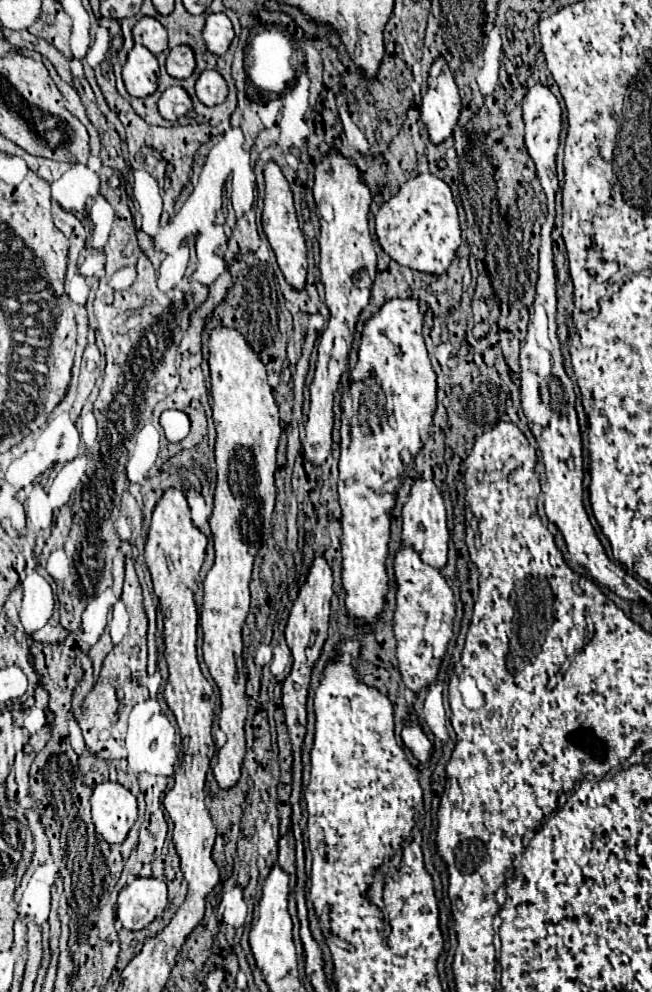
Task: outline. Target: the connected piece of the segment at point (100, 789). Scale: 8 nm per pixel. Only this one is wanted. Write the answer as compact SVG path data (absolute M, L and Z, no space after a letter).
M103 782L93 790L91 818L103 840L121 844L137 820L137 800L119 782Z

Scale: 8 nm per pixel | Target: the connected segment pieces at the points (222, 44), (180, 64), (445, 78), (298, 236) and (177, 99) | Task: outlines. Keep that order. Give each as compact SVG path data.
M219 12L219 14L207 16L205 28L203 28L203 40L213 54L217 54L217 56L225 54L229 44L233 42L233 38L235 38L235 32L233 32L231 20L225 14Z
M175 46L169 56L167 56L167 72L173 76L173 78L189 78L195 70L195 56L193 56L193 50L189 46Z
M437 58L427 78L427 94L421 104L421 120L433 144L445 142L459 120L461 98L445 58Z
M269 162L265 166L265 206L263 206L263 232L275 252L277 264L285 276L285 280L295 288L301 290L305 286L305 274L307 274L307 246L303 232L297 224L297 214L293 208L293 194L291 188L281 172L281 168L275 162Z
M171 86L163 92L161 100L159 100L159 112L165 120L175 122L177 118L185 116L191 110L191 98L189 94L181 88L181 86Z

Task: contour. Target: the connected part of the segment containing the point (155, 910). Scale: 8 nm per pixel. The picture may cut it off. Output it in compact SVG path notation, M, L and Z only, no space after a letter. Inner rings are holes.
M135 878L117 898L117 918L125 930L143 930L167 906L167 886L159 878Z

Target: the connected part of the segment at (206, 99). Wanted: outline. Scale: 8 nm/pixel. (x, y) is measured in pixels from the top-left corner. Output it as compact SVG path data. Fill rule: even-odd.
M205 70L195 84L195 92L205 106L217 106L227 98L227 82L217 70Z

